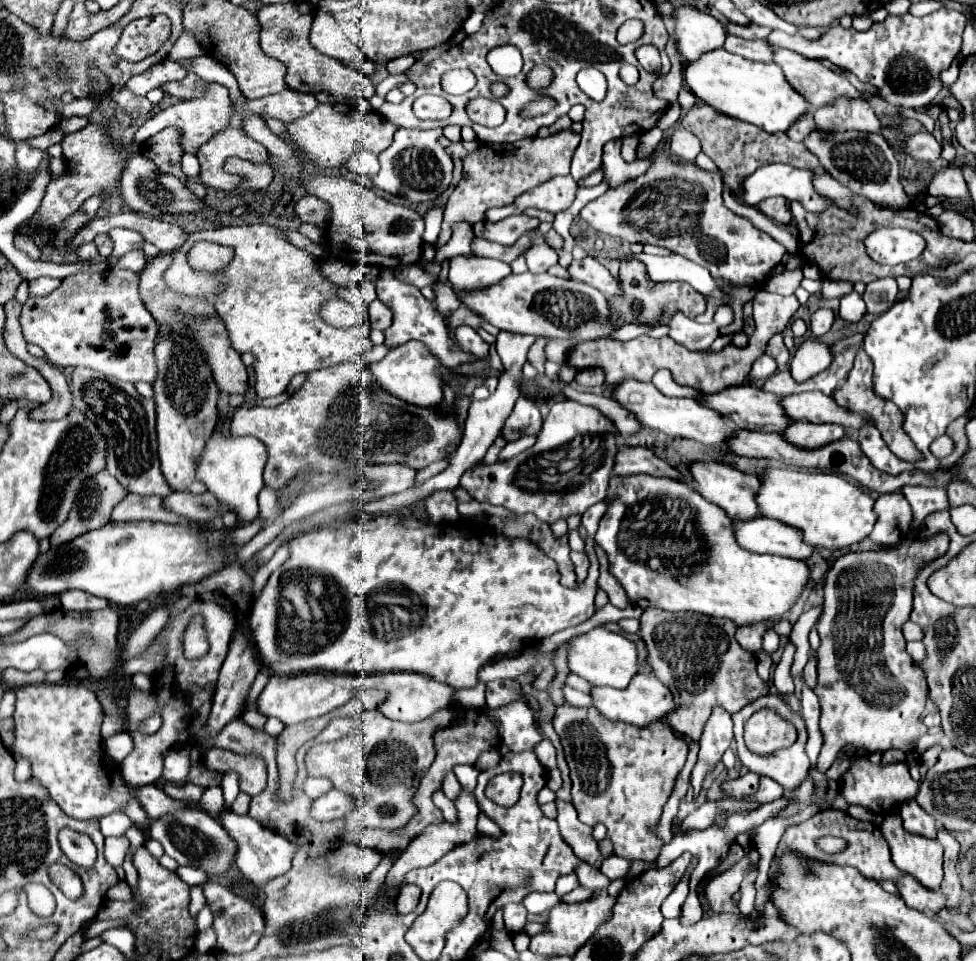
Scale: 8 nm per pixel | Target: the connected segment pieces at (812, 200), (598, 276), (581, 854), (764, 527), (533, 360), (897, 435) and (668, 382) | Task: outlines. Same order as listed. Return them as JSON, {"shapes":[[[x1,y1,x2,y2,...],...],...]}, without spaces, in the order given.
{"shapes":[[[768,164,758,168,752,176,748,176,742,184,742,200,748,206,756,206,760,200,770,198,770,196,784,196,788,202,800,202,808,212,824,212,828,206,832,206,832,198,816,192,814,184,812,184,812,176,814,172,808,170,798,170,792,168,788,164]],[[586,256,582,260,572,260,572,264,568,266,568,272,574,280,586,282,586,284,598,288,600,292,604,292,604,296,620,294,618,280,606,270,606,266,602,262,598,262,592,256]],[[556,800,556,806,558,806,558,826,560,826,560,836,564,838,564,842,576,852,576,856,594,866,594,868,600,868,602,860,606,856,602,856,602,852,598,850,598,844,596,840,590,836,592,828,582,824,578,818,576,818,576,810,572,804,568,802,560,802]],[[756,516,752,520,734,518,732,532,736,532,736,542,750,552,778,554,796,560,806,560,812,554,812,546,802,542,796,528,764,516]],[[538,338,534,344,532,344,532,348,530,348,530,352,528,352,528,362,538,370,538,374,540,376,544,376,544,362,546,362,546,352,544,352,544,348,548,346,548,338]],[[862,350,858,352,852,372,848,374,848,380,840,388,836,388,834,400,836,400,836,404,848,408,850,412,860,412,862,416,872,418,872,424,880,430,880,434,886,440,888,448,892,448,892,452,896,456,900,456,902,460,910,460,910,462,920,462,922,460,922,454,912,444,912,440,908,440,908,434,904,432,904,416,900,416,900,408,896,408,896,404,892,404,888,400,878,398,872,392,872,360,868,358,866,352,862,352]],[[660,370,654,378,652,378,652,384,664,394,664,396,698,396,700,394,700,390,692,390,692,388,684,388,684,386,680,386,680,384,676,384,674,380,672,380,672,376,670,376,670,372,668,370]]]}

